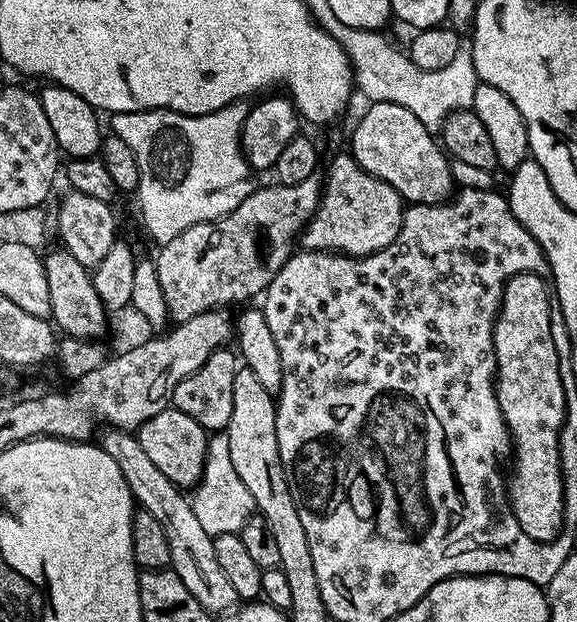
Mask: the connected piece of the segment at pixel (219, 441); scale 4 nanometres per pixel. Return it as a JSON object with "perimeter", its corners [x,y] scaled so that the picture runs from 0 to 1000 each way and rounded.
{"perimeter":[[[392,695],[369,696],[360,707],[359,743],[352,768],[340,781],[331,799],[336,826],[357,855],[364,860],[406,857],[412,859],[426,838],[444,823],[440,797],[433,793],[407,760],[399,735],[399,711]]]}

